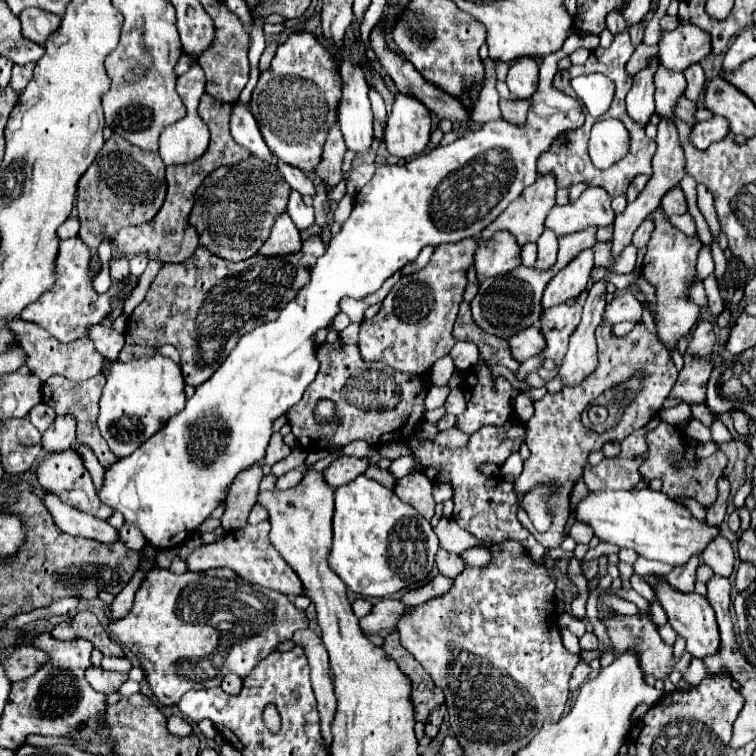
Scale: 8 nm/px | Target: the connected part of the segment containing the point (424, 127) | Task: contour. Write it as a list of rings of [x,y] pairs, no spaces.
[[[399,93],[385,125],[385,147],[389,155],[395,155],[399,159],[421,155],[429,143],[429,135],[429,109],[423,107],[419,99],[411,99],[409,95]]]

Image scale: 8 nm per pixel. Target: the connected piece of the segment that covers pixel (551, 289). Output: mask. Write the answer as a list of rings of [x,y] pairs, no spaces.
[[[593,249],[581,251],[579,257],[569,261],[559,273],[551,277],[551,283],[547,283],[547,291],[543,293],[543,307],[561,305],[571,297],[577,297],[587,287],[591,269]]]

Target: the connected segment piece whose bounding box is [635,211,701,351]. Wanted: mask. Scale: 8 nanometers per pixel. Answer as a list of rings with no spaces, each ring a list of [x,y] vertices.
[[[653,211],[651,217],[655,219],[655,231],[647,243],[647,253],[643,261],[643,277],[655,287],[657,301],[649,303],[643,293],[635,293],[635,297],[639,299],[643,307],[649,309],[657,327],[659,341],[671,351],[677,347],[681,337],[687,337],[691,333],[691,329],[695,327],[699,319],[701,307],[689,299],[689,287],[697,281],[695,263],[697,263],[697,253],[701,249],[701,243],[695,237],[687,237],[687,235],[681,235],[681,231],[675,231],[675,227],[671,227],[663,211]]]

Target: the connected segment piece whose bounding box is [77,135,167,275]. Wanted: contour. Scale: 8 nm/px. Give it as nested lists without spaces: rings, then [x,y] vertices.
[[[111,135],[105,141],[95,161],[79,179],[79,189],[77,189],[79,239],[91,251],[89,269],[93,275],[97,275],[102,268],[97,254],[99,243],[103,239],[111,239],[111,235],[115,235],[115,231],[123,227],[143,225],[151,221],[157,215],[159,207],[163,205],[165,193],[167,193],[165,163],[159,159],[159,153],[143,151],[119,135]]]

